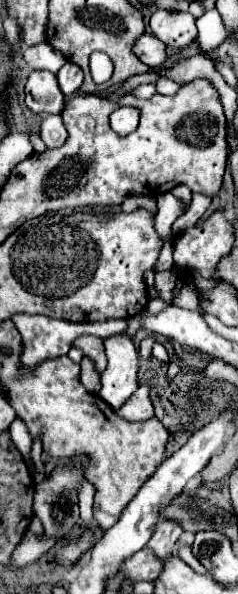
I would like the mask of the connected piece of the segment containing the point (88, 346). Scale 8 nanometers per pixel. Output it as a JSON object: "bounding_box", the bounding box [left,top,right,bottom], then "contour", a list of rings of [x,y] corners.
{"bounding_box":[74,335,106,373],"contour":[[[82,335],[74,341],[76,347],[80,347],[84,351],[84,355],[88,359],[92,359],[94,367],[98,373],[104,373],[104,367],[106,367],[106,355],[104,355],[104,345],[102,345],[102,339],[100,337],[92,337],[92,335]]]}

